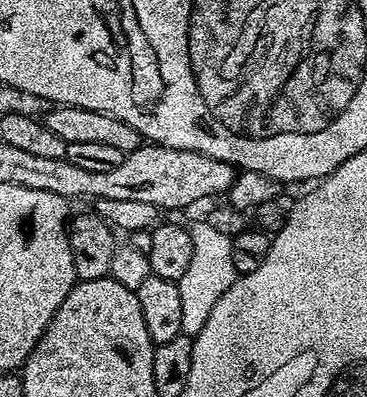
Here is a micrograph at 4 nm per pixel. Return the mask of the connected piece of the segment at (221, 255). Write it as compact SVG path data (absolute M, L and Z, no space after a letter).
M204 220L190 226L190 265L186 267L186 272L182 272L180 281L176 283L178 296L182 300L182 331L194 336L202 332L202 324L206 324L214 304L218 304L222 292L230 288L238 277L234 268L234 252L232 251L232 238L225 233L218 232L213 225Z

